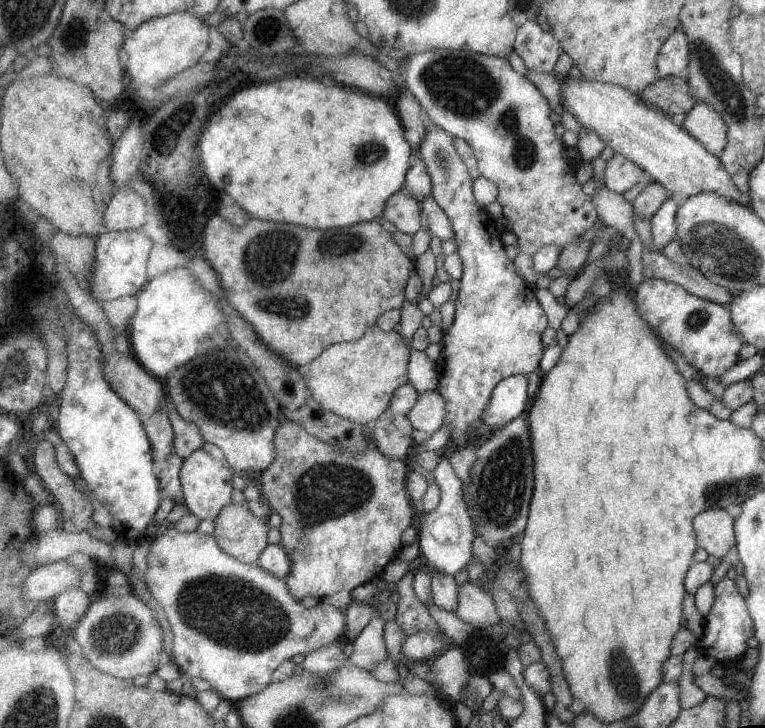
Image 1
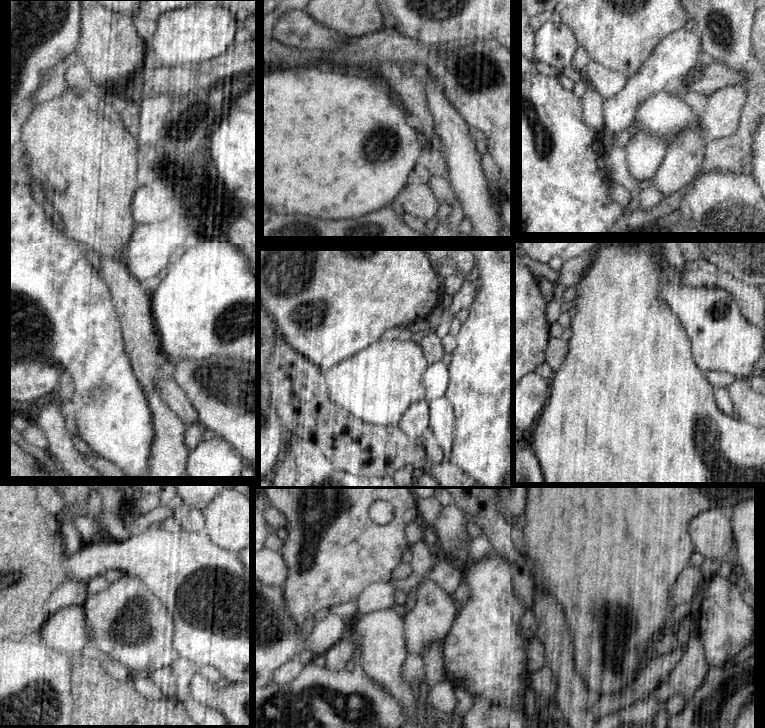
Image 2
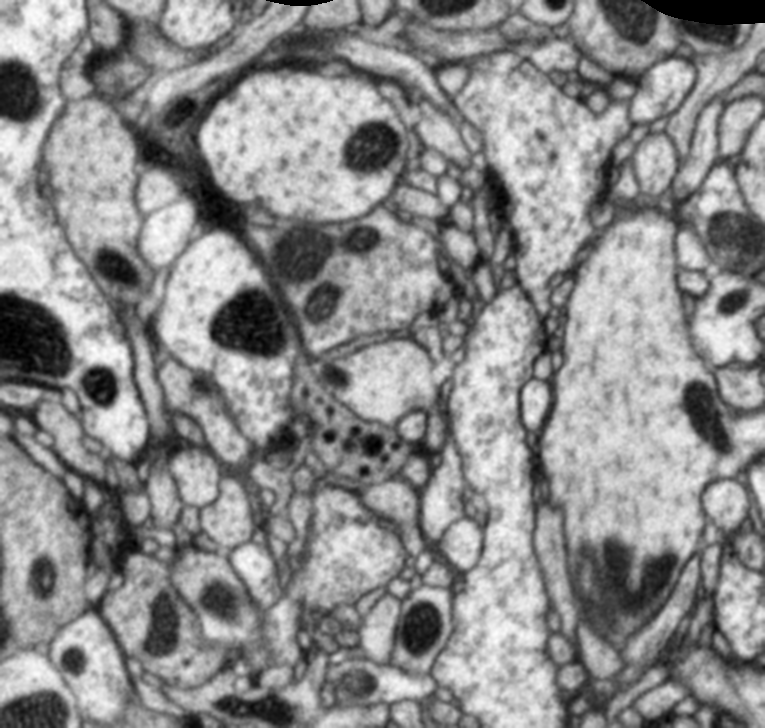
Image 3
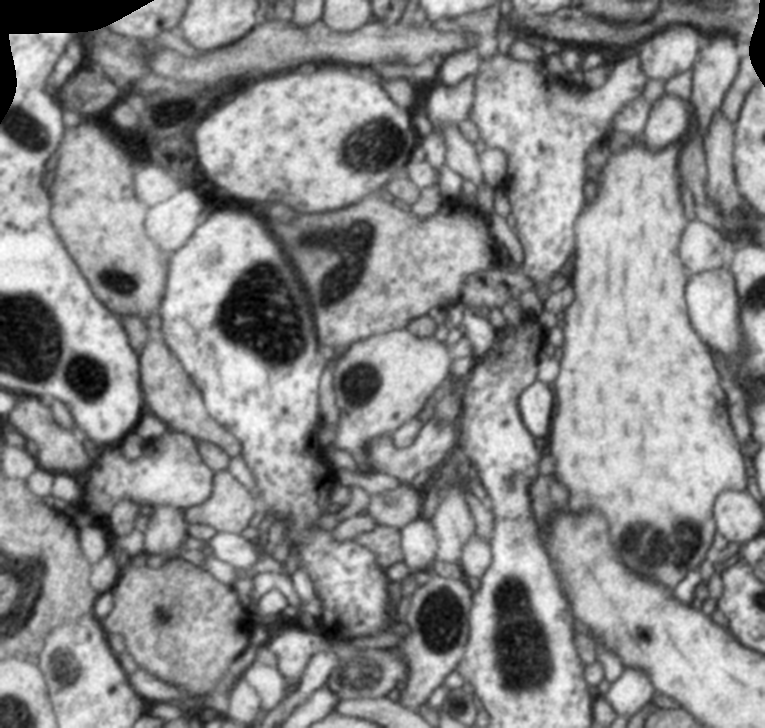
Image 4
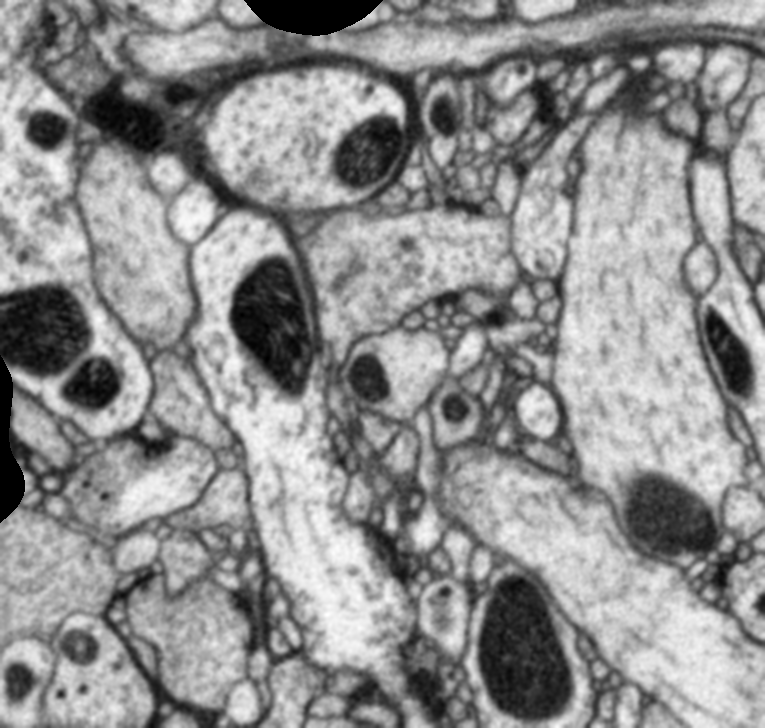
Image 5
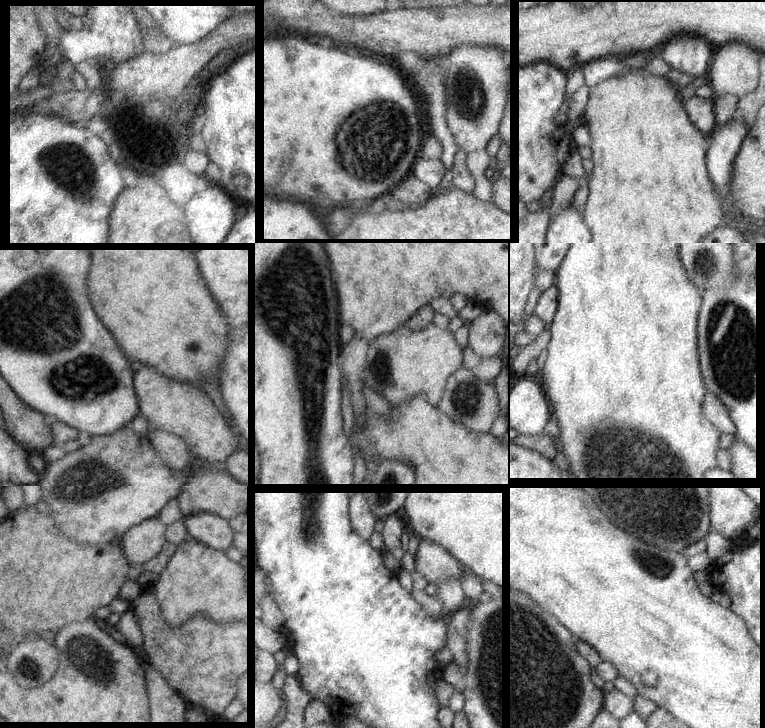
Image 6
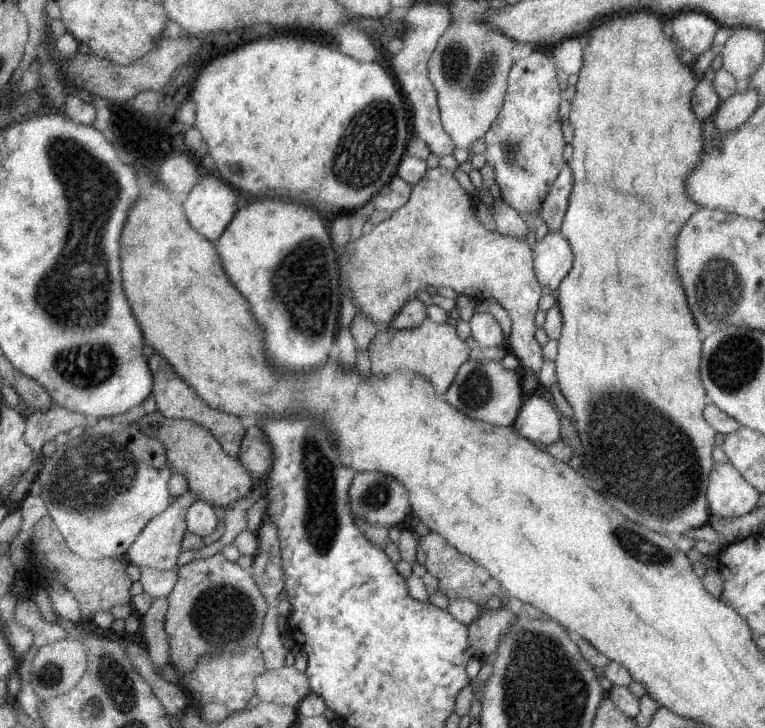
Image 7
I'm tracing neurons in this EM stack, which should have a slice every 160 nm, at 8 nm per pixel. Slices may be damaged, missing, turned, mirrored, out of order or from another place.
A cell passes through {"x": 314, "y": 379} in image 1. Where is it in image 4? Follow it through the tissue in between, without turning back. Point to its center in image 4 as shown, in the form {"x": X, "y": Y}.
{"x": 384, "y": 384}

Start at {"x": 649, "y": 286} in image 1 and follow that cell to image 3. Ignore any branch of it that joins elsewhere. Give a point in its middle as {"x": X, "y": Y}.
{"x": 722, "y": 331}

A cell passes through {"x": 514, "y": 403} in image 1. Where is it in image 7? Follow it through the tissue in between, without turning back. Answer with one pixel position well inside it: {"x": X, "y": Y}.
{"x": 540, "y": 422}

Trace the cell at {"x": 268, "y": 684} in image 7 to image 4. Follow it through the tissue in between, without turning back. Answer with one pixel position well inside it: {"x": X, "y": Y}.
{"x": 245, "y": 706}

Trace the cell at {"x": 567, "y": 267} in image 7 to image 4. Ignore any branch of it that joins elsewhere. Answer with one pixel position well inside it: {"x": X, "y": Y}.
{"x": 518, "y": 105}

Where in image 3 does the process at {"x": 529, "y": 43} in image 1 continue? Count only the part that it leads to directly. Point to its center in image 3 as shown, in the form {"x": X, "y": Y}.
{"x": 556, "y": 54}

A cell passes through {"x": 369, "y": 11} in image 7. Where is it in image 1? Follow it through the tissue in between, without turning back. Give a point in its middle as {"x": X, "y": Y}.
{"x": 321, "y": 21}

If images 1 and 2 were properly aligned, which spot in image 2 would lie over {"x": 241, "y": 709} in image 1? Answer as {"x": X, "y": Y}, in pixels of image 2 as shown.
{"x": 234, "y": 705}

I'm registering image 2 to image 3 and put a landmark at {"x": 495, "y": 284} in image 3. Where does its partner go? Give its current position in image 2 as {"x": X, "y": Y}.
{"x": 499, "y": 285}

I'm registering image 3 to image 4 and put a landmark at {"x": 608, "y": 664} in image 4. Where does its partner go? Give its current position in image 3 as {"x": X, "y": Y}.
{"x": 602, "y": 664}

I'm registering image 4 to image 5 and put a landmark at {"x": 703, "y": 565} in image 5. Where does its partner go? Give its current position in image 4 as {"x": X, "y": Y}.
{"x": 701, "y": 563}

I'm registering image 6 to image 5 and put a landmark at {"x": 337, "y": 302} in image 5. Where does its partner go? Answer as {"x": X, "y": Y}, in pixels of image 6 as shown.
{"x": 351, "y": 303}

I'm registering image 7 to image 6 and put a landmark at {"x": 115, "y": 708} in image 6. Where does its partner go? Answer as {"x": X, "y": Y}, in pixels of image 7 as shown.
{"x": 123, "y": 717}

